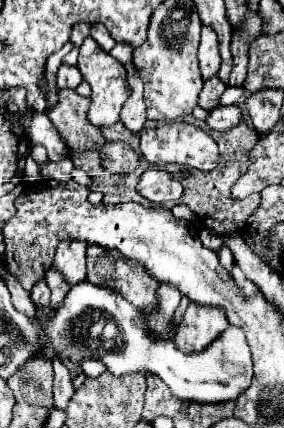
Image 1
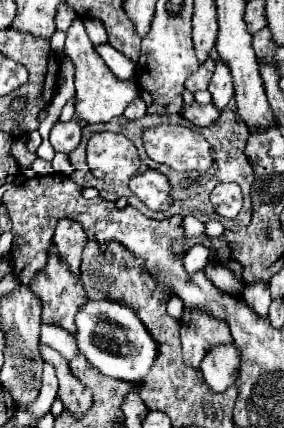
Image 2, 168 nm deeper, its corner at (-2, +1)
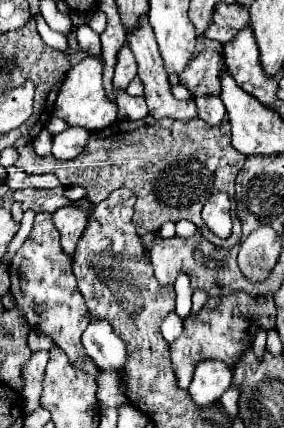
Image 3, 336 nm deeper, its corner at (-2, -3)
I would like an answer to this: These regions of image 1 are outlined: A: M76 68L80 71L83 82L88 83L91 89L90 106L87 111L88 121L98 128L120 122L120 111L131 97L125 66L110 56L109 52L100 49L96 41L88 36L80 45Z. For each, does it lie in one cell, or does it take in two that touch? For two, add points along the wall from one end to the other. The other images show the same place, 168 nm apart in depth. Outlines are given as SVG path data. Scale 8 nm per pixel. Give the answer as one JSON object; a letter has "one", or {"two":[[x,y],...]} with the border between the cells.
{"A":"one"}

